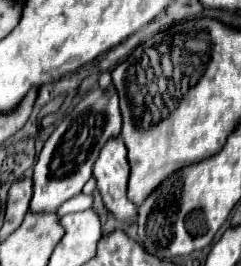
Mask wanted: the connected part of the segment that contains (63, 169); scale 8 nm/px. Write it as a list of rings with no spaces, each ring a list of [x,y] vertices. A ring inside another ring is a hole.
[[[98,85],[84,93],[80,101],[56,125],[50,139],[44,143],[34,165],[34,197],[30,211],[56,211],[64,201],[78,195],[84,183],[92,177],[92,167],[106,141],[120,135],[122,117],[118,109],[118,93],[112,87],[100,89]]]

